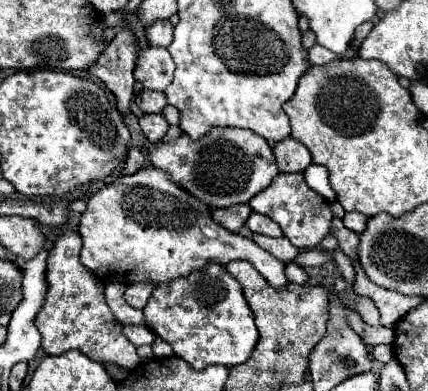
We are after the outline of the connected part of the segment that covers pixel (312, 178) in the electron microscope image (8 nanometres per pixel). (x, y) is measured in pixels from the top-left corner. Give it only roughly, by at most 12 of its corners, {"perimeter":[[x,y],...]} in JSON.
{"perimeter":[[311,163],[304,179],[327,202],[337,194],[329,184],[329,170]]}

